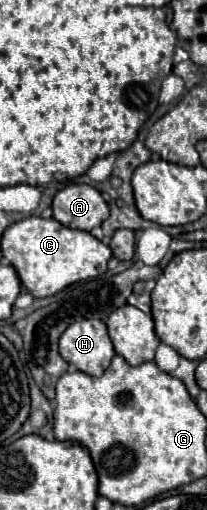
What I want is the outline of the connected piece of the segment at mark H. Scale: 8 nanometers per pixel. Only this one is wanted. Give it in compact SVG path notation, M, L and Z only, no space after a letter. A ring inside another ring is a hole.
M100 320L72 322L60 336L60 356L84 374L102 376L114 358L106 324Z

